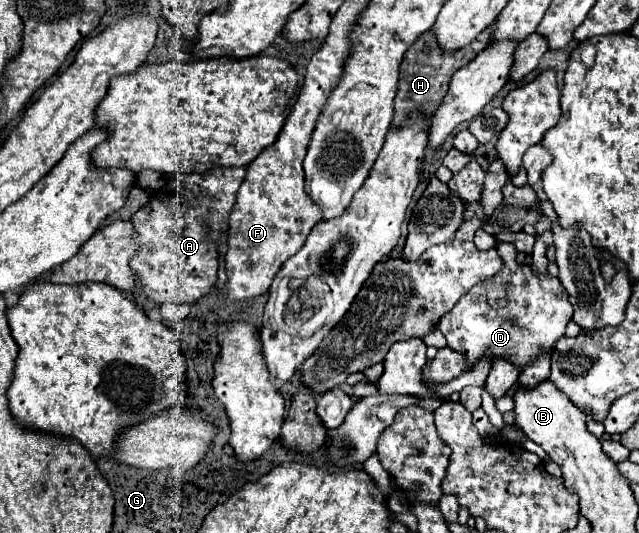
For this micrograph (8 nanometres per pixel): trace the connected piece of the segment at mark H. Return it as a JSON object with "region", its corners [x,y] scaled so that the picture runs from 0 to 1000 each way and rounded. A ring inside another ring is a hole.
{"region":[[[767,45],[757,64],[751,64],[739,83],[732,83],[732,90],[720,90],[720,98],[695,98],[676,56],[654,68],[629,113],[623,176],[617,184],[617,229],[613,233],[617,236],[632,233],[638,225],[638,214],[648,206],[660,206],[676,218],[701,173],[701,158],[707,150],[707,139],[714,131],[720,131],[723,124],[729,124],[736,113],[742,113],[742,105],[761,90],[761,83],[767,79],[767,68],[770,68],[770,53],[776,53],[776,49]]]}

